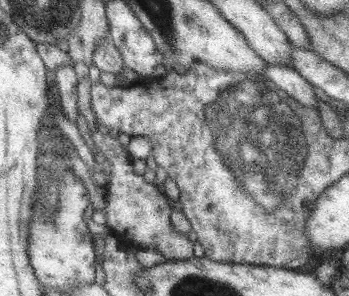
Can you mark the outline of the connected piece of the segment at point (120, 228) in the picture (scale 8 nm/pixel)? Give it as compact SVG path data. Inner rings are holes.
M88 76L79 78L76 85L76 104L78 112L83 115L94 147L101 151L110 165L109 183L105 185L106 227L111 235L121 235L127 241L135 241L141 249L153 249L165 260L187 260L193 258L193 244L188 241L187 235L176 233L170 224L171 202L164 195L162 189L155 184L147 183L142 176L132 169L131 157L127 148L118 141L109 140L97 131L97 121L90 108L90 86Z

